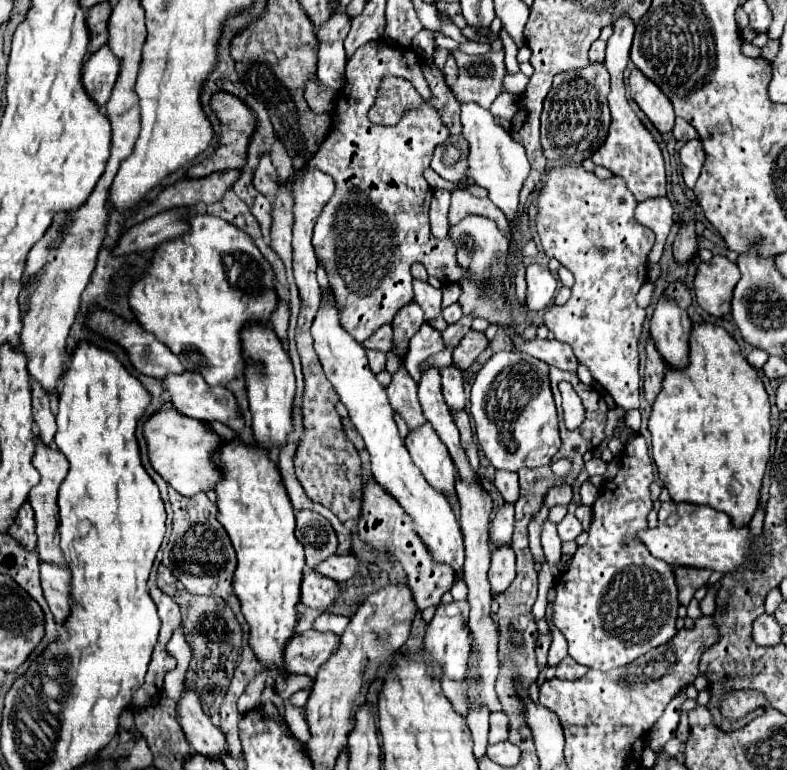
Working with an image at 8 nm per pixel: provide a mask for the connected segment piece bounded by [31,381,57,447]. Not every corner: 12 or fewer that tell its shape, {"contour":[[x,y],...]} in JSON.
{"contour":[[33,381],[33,419],[43,445],[57,431],[49,397]]}

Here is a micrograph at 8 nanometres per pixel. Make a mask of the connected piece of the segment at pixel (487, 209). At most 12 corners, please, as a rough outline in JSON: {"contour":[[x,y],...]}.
{"contour":[[453,191],[449,225],[467,215],[483,215],[511,237],[511,227],[501,209],[487,197]]}

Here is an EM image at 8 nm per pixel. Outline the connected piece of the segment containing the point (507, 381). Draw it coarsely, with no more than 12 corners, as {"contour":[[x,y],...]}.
{"contour":[[495,353],[471,415],[495,469],[549,465],[561,447],[549,365]]}

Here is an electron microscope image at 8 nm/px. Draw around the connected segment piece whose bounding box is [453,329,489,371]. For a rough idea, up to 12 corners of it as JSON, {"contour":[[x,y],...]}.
{"contour":[[469,331],[453,351],[453,363],[469,369],[489,345],[485,333]]}

